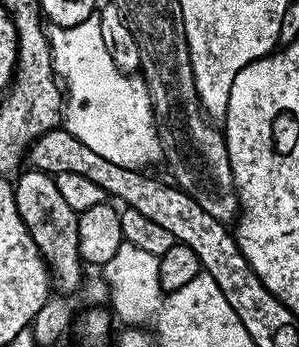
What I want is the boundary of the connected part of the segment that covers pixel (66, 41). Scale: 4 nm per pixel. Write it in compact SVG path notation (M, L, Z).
M92 17L81 21L81 25L76 27L57 27L52 26L49 31L51 40L51 59L55 62L56 76L65 84L65 129L73 137L77 137L77 141L82 141L85 145L89 145L96 153L101 153L101 157L105 157L105 161L113 161L117 165L121 165L125 169L133 169L134 171L143 171L155 159L155 154L160 154L161 144L157 138L157 120L155 118L155 110L149 101L146 82L140 81L134 74L123 74L121 69L115 67L114 61L108 58L105 40L99 34L98 18Z

